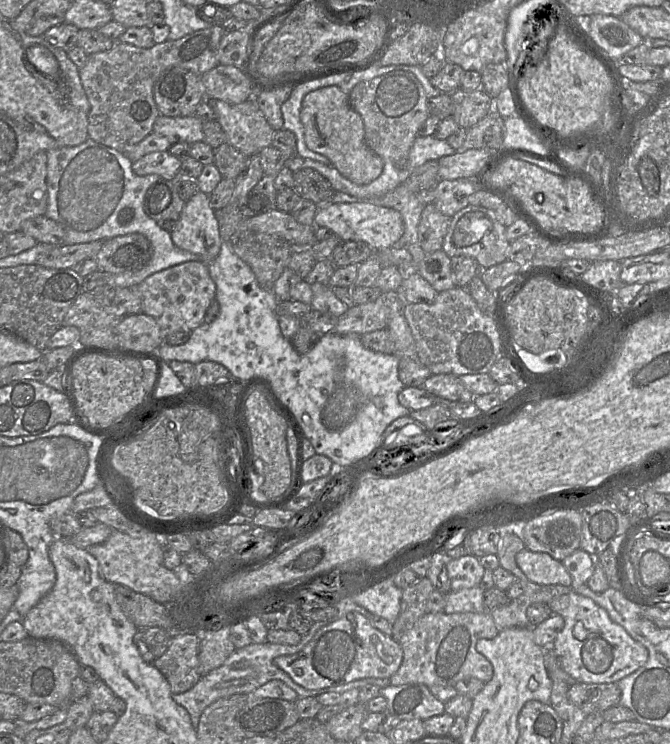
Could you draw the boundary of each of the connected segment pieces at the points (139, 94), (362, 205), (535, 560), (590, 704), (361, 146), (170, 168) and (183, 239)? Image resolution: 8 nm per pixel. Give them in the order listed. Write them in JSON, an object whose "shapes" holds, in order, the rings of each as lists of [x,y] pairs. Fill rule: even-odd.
{"shapes":[[[[211,24],[177,40],[166,40],[151,48],[140,48],[117,42],[110,50],[88,56],[86,65],[79,70],[90,110],[89,138],[126,154],[153,132],[160,112],[154,100],[154,84],[167,69],[181,68],[203,75],[219,64],[220,41],[226,33],[221,25]]],[[[368,199],[357,202],[344,202],[319,205],[314,218],[315,227],[326,227],[342,241],[363,241],[373,250],[397,246],[404,233],[404,221],[401,213],[394,208],[381,206]]],[[[525,547],[516,554],[516,563],[526,577],[536,584],[572,585],[572,578],[563,563],[547,553],[533,552]]],[[[573,682],[567,692],[569,701],[586,715],[602,713],[619,704],[620,689],[617,683],[591,684]]],[[[326,86],[306,94],[302,101],[300,119],[307,147],[330,159],[332,165],[356,184],[369,184],[383,171],[384,160],[369,148],[364,138],[364,123],[352,108],[349,95],[338,86]]],[[[168,151],[151,152],[132,163],[132,169],[139,176],[156,174],[172,180],[180,170],[182,161]]],[[[198,190],[189,200],[171,231],[173,243],[209,263],[219,254],[222,240],[209,195]]]]}

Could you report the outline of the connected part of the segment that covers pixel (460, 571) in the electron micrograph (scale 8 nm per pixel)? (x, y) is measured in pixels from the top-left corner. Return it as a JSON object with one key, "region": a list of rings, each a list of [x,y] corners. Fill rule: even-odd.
{"region":[[[465,555],[457,559],[451,559],[447,565],[451,591],[478,586],[484,572],[485,568],[475,555]]]}

